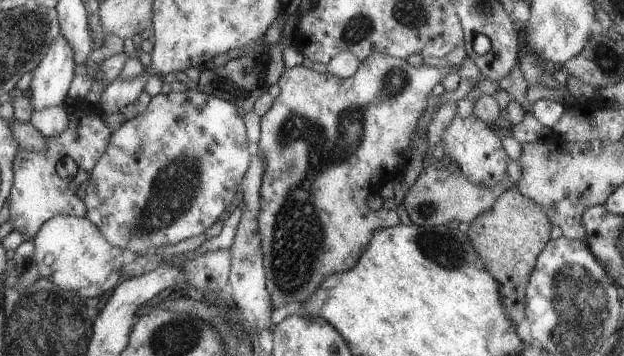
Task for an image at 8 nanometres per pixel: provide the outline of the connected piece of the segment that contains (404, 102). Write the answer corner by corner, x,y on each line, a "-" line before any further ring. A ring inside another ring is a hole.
381,53
369,54
362,59
351,77
339,78
329,72
313,73
313,69
302,65
285,68
279,75
277,85
279,94
273,98
271,107
260,117
260,132
256,155
263,165
263,177
259,188
259,213
257,213
257,227
259,227
260,247
262,251
262,264
265,272
265,287
271,300
271,307
278,308
289,303
303,303
315,290
322,285
323,279
331,274
349,271
351,267
362,257
363,250
370,243
375,231
391,227
399,223
399,217
393,209
371,207
371,195
381,191
383,183
400,179
404,175
404,168
411,159
411,141
415,139
415,128
419,127
419,115
423,115
423,109
427,107
427,99
431,99
431,91
435,91
435,85
443,83
443,75
449,72
457,72
458,65
451,67
427,66
413,67
404,58
395,58

